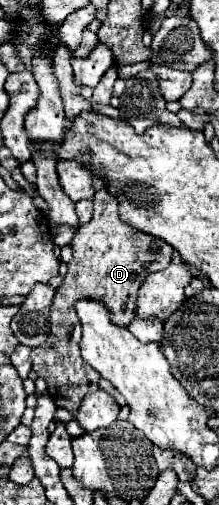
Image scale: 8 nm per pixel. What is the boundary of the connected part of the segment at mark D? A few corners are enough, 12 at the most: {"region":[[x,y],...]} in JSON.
{"region":[[105,184],[51,304],[33,370],[73,416],[101,378],[74,308],[103,300],[127,326],[147,274],[173,256],[121,220]]}

